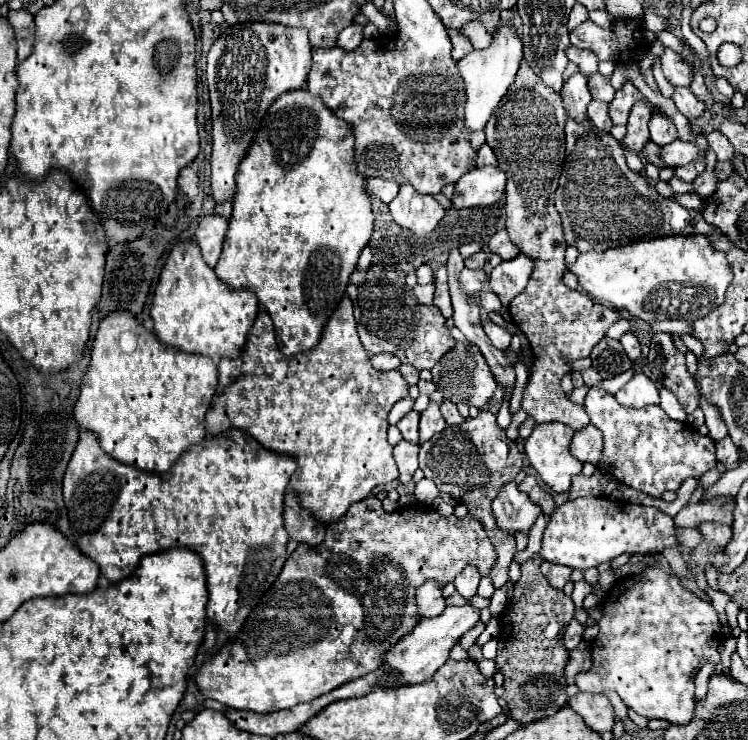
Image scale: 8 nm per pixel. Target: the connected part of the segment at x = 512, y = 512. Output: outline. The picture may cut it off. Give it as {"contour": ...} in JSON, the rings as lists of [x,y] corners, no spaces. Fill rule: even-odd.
{"contour":[[[508,482],[494,500],[498,528],[510,536],[516,536],[518,532],[528,534],[540,512],[542,510],[538,510],[538,506],[518,490],[516,482]]]}

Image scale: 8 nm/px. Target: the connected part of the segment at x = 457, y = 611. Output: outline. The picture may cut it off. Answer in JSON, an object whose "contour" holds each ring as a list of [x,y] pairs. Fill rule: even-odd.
{"contour":[[[448,606],[440,616],[436,618],[422,618],[418,620],[416,628],[408,632],[404,638],[400,638],[382,660],[386,682],[394,684],[420,684],[434,676],[434,672],[448,660],[450,648],[460,640],[462,634],[466,634],[474,624],[480,620],[480,612],[476,612],[472,606]],[[396,672],[396,676],[394,676]]]}

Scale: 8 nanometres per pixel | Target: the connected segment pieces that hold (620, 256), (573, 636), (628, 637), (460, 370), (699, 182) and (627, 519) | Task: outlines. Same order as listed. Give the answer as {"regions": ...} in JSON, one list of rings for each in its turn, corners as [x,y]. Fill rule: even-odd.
{"regions":[[[[694,234],[694,236],[664,236],[664,238],[652,238],[652,240],[640,240],[632,242],[620,248],[612,248],[606,252],[584,252],[578,256],[572,272],[578,276],[578,282],[582,290],[608,306],[624,308],[634,318],[640,318],[648,324],[660,322],[660,320],[698,320],[710,314],[714,308],[718,308],[724,302],[726,288],[732,282],[732,268],[726,260],[726,254],[714,250],[706,236]]],[[[576,618],[566,626],[564,630],[564,644],[566,644],[566,650],[572,652],[584,638],[584,624],[580,624]]],[[[648,568],[640,574],[632,574],[632,576],[626,576],[622,578],[620,582],[616,582],[612,586],[612,590],[608,592],[606,596],[606,602],[602,604],[602,612],[604,612],[604,618],[600,620],[600,634],[598,638],[594,640],[594,648],[592,648],[592,668],[584,674],[578,674],[576,678],[576,686],[582,690],[582,692],[606,692],[606,690],[614,690],[620,694],[620,698],[624,700],[624,704],[628,708],[632,708],[634,712],[646,716],[646,718],[660,718],[660,720],[666,720],[670,724],[688,724],[694,716],[694,704],[696,704],[696,698],[694,698],[694,676],[706,662],[720,662],[720,652],[718,652],[718,646],[720,646],[720,622],[718,622],[718,616],[716,616],[716,610],[712,604],[696,598],[692,592],[684,590],[678,576],[676,574],[666,574],[662,568]]],[[[456,342],[456,346],[438,360],[438,366],[434,366],[434,370],[432,370],[432,382],[444,394],[446,400],[450,400],[454,404],[466,402],[468,406],[476,406],[478,410],[482,410],[496,392],[494,376],[490,372],[490,366],[486,364],[482,352],[478,350],[478,346],[466,344],[466,342]]],[[[708,150],[706,152],[706,170],[692,182],[692,186],[696,188],[696,194],[700,194],[702,198],[710,198],[716,192],[718,178],[714,174],[714,166],[716,166],[716,154]]],[[[576,498],[554,510],[544,530],[542,558],[552,564],[562,564],[578,570],[594,568],[602,562],[610,562],[620,554],[662,554],[664,548],[678,546],[674,536],[674,524],[670,516],[640,504],[622,504],[610,498]]]]}

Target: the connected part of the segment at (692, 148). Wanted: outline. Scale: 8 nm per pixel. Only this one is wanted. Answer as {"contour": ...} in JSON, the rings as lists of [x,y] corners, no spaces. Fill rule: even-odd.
{"contour":[[[674,140],[670,146],[662,148],[662,160],[668,166],[686,166],[696,158],[700,158],[700,148],[696,146],[696,142]]]}

